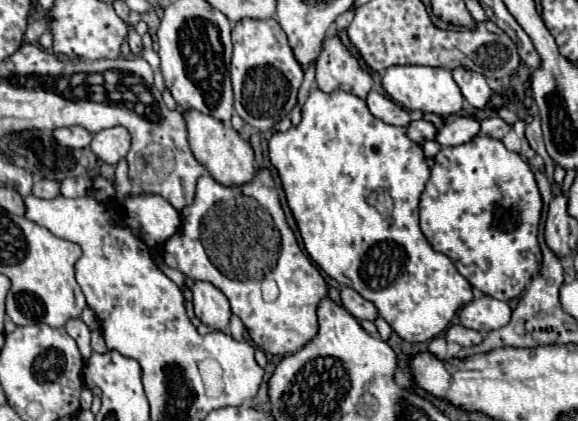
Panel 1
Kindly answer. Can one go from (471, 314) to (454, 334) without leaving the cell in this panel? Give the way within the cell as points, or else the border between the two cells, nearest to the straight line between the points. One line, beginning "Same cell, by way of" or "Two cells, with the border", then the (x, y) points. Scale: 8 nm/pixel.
Two cells, with the border (457, 322), (460, 322), (463, 326), (465, 326), (465, 328), (477, 330), (477, 332), (480, 332), (482, 335), (484, 335)

